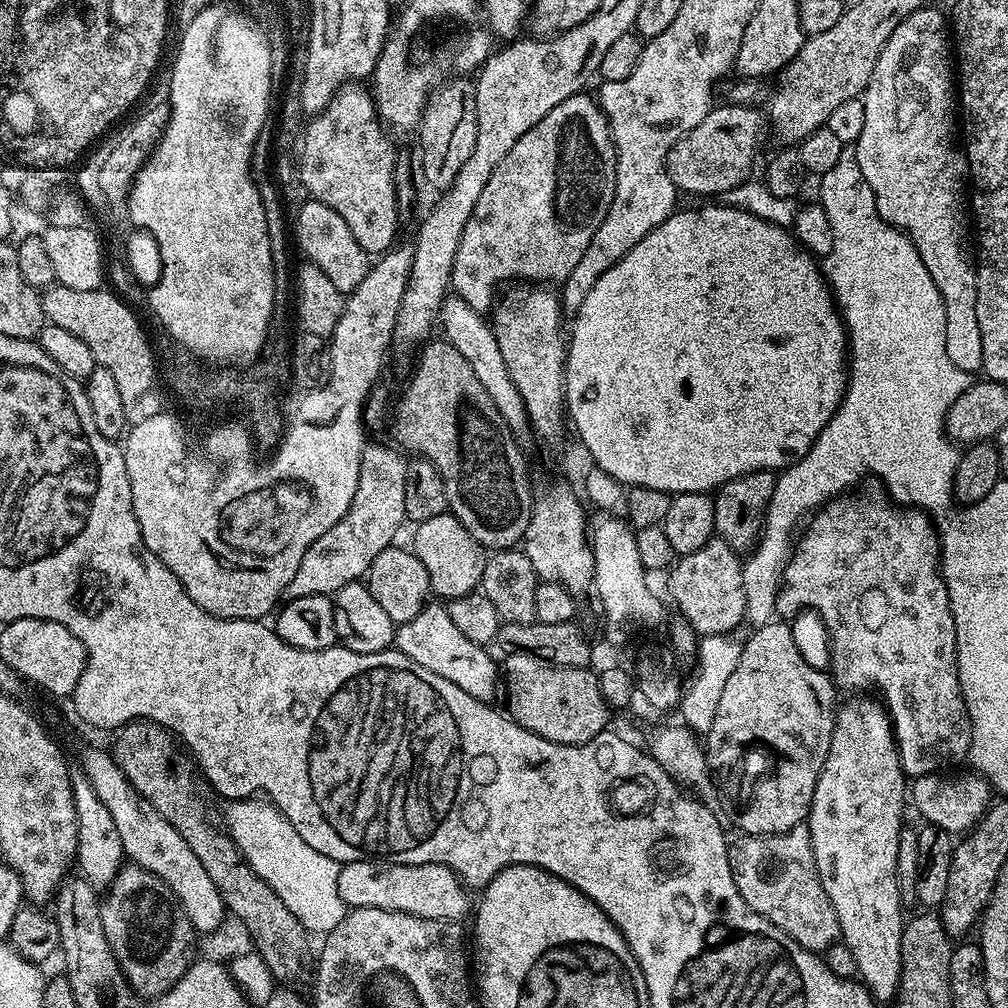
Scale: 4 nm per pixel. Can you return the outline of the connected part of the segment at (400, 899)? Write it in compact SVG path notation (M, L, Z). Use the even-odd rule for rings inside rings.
M372 858L355 860L343 865L339 874L339 894L342 902L349 908L377 908L378 910L390 910L402 914L414 914L418 918L430 918L431 920L455 920L463 921L464 915L469 915L468 898L465 885L455 872L441 864L394 864L391 862L377 862Z

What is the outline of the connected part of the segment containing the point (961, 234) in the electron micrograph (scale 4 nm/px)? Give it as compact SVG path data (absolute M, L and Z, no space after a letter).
M931 6L919 8L914 14L910 14L910 18L903 20L898 30L894 30L894 34L890 34L886 46L882 46L882 54L878 54L878 66L874 66L874 74L870 74L870 82L866 86L862 99L866 110L866 123L862 125L862 134L856 139L854 145L858 158L858 170L862 170L862 178L866 178L870 190L874 190L874 202L878 206L880 217L892 227L899 228L912 240L912 245L918 250L922 262L926 262L926 270L930 270L930 278L934 278L934 286L938 286L942 294L946 310L946 358L950 358L950 362L954 362L958 370L969 374L979 373L983 369L984 359L982 358L982 330L978 330L978 310L976 309L978 260L974 255L974 240L970 235L970 212L966 207L966 160L957 149L957 153L952 149L952 139L955 136L957 139L958 136L958 100L954 95L954 60L950 55L950 24L949 21L948 24L944 21L944 16L938 9L931 8Z

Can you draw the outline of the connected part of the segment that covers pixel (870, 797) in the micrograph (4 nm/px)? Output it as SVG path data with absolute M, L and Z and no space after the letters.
M860 694L848 698L844 709L836 712L829 754L813 792L806 823L810 830L818 878L834 906L834 914L838 914L842 943L854 954L859 979L877 1002L892 1002L900 984L900 951L906 920L906 916L900 913L900 883L896 877L904 804L906 808L906 777L900 765L900 752L896 748L896 737L892 734L888 709L879 699L867 700L866 697Z

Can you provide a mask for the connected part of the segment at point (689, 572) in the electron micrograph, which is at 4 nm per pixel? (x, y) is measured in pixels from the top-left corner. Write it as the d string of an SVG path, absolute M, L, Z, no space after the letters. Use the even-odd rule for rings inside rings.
M719 538L708 540L706 546L694 550L694 554L679 557L670 569L672 577L668 580L672 600L680 611L677 613L701 637L735 633L735 628L746 620L743 573L744 565L738 554Z

